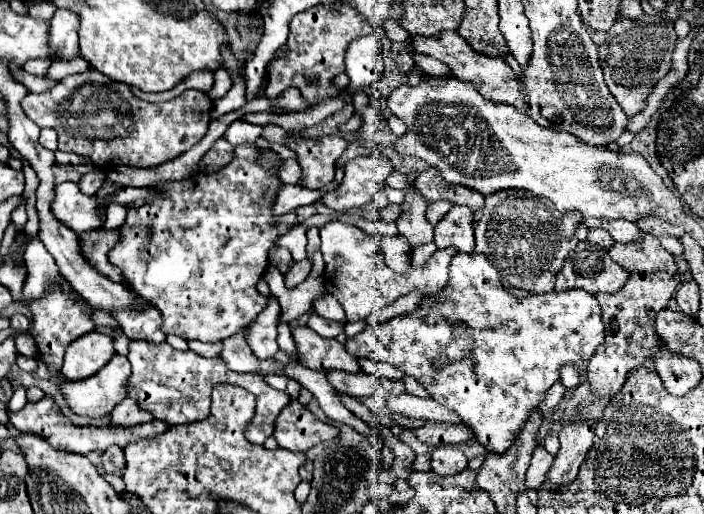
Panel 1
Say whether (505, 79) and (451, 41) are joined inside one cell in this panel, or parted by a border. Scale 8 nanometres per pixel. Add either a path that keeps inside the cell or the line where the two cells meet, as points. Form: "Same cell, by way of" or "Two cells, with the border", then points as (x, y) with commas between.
Same cell, by way of (477, 68), (468, 52)

